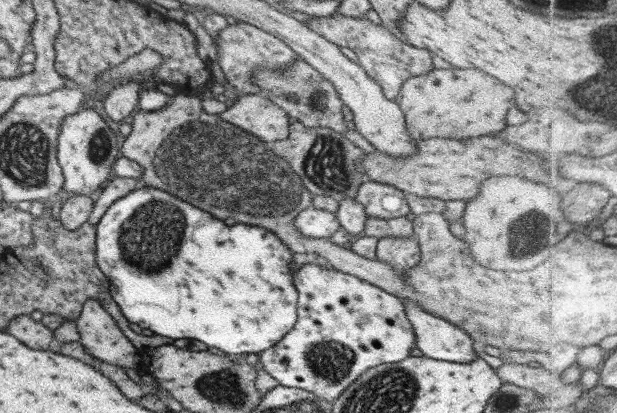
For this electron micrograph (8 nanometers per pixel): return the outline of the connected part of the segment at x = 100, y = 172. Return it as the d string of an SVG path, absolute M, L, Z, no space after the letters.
M91 105L69 115L62 122L57 142L57 160L63 171L64 191L74 196L96 193L100 185L108 181L113 165L122 156L118 149L118 138Z

